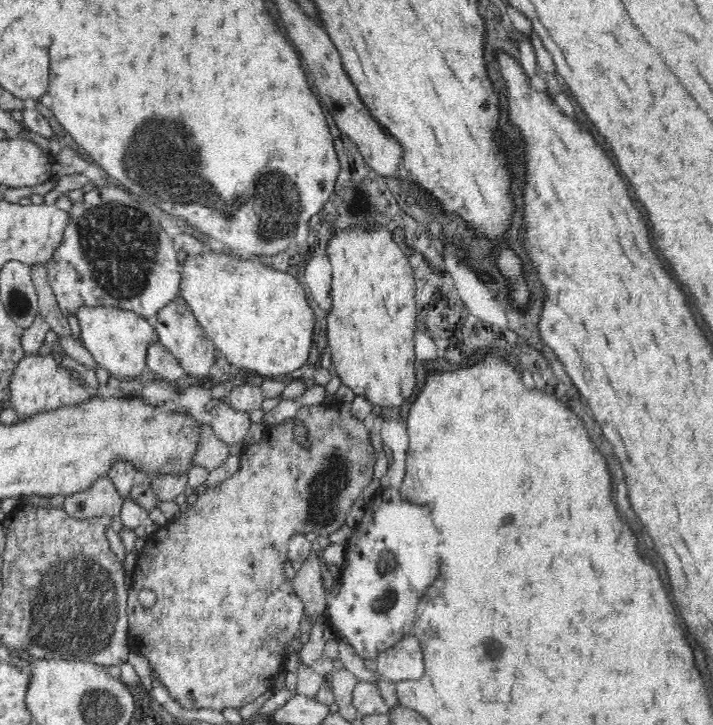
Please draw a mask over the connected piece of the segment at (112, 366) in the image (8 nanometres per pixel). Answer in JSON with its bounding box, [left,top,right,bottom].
[76,306,159,379]

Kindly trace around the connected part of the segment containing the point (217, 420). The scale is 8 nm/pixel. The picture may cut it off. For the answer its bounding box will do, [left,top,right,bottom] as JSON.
[211,402,250,446]

